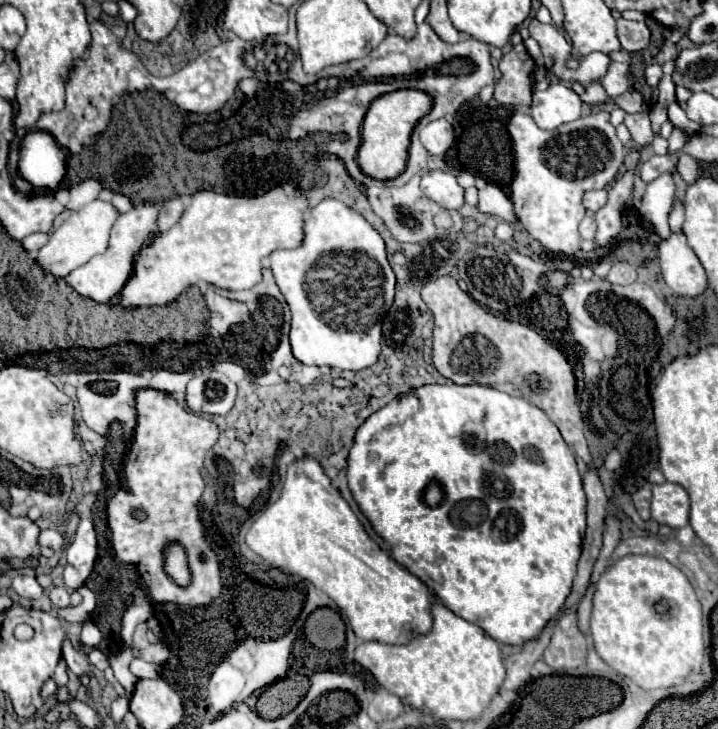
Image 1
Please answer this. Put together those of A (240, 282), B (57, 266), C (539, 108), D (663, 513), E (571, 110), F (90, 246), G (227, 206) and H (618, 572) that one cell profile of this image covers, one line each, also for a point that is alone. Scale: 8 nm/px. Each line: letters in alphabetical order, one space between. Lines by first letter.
A G
B F
C E
D
H

